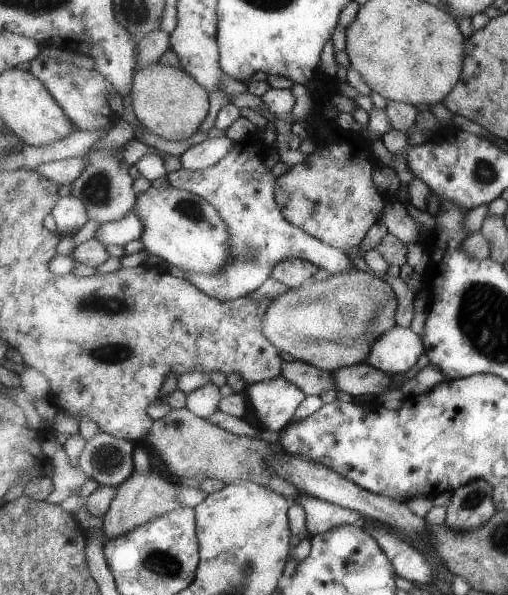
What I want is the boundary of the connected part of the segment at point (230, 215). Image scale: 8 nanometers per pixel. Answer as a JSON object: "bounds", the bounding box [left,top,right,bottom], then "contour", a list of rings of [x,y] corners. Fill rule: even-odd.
{"bounds":[167,140,354,300],"contour":[[[248,140],[246,143],[237,143],[233,151],[228,153],[228,157],[224,157],[213,167],[198,171],[181,168],[167,176],[170,186],[194,193],[216,207],[230,227],[230,257],[234,257],[234,261],[224,273],[200,275],[177,271],[179,276],[214,299],[236,300],[256,291],[266,279],[272,277],[274,265],[288,257],[306,259],[331,274],[341,274],[354,269],[352,259],[342,249],[324,243],[285,219],[275,196],[278,178],[262,159],[267,150],[268,148],[258,147],[252,140]]]}

